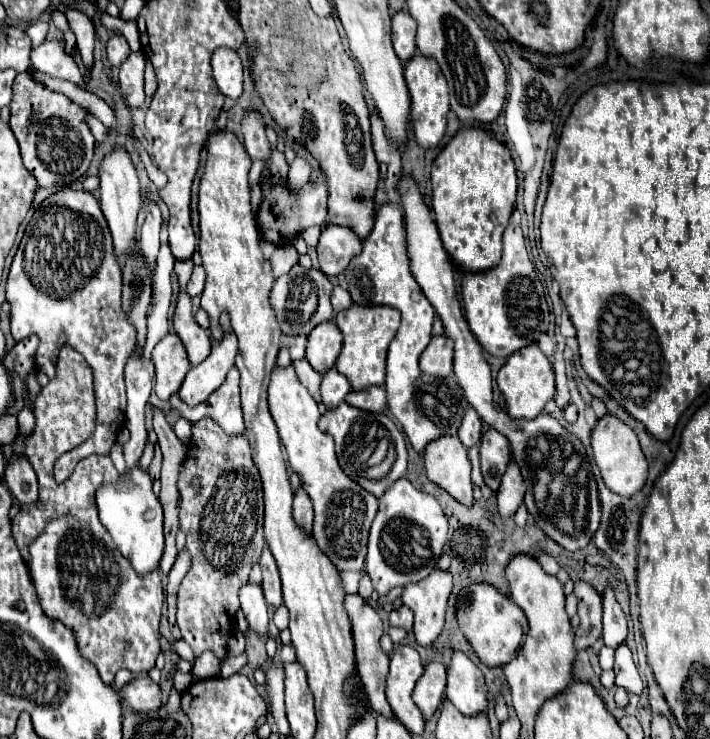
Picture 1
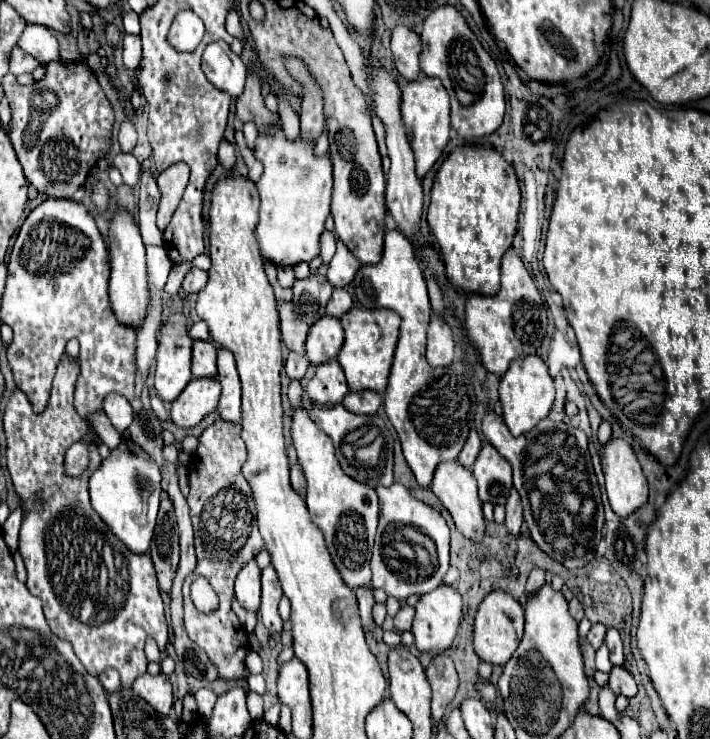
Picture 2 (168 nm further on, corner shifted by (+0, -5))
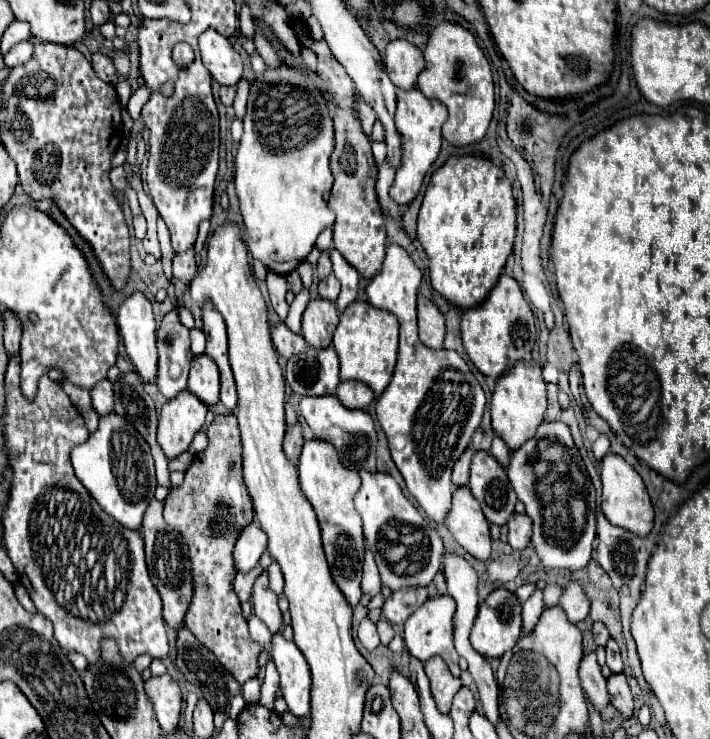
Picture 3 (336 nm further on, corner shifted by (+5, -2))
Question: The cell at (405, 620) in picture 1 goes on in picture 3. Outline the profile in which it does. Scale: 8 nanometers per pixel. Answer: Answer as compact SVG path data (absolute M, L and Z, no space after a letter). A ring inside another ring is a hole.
M400 587L392 591L392 595L386 599L382 611L392 625L400 627L412 615L412 611L418 609L428 599L430 599L428 587Z

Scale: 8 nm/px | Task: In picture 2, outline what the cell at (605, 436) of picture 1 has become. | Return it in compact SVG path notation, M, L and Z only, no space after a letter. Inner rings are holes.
M611 438L603 446L603 474L609 504L619 516L629 516L647 502L647 478L635 450L623 438Z

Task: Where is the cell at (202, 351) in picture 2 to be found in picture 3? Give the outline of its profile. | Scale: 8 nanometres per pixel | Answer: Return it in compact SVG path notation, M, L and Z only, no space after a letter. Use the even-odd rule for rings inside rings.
M206 355L194 357L192 369L190 369L190 379L188 379L188 391L192 395L196 395L206 407L212 407L220 401L218 367Z

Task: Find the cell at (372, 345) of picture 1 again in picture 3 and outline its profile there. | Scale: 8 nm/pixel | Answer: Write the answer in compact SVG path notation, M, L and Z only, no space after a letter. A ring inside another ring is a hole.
M354 301L348 309L340 313L340 323L334 331L334 347L340 357L340 379L342 381L362 381L376 397L388 387L398 353L398 319L384 309L370 303Z

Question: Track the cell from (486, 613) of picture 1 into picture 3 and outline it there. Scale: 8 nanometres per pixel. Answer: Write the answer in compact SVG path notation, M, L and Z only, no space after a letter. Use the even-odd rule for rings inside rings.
M504 587L492 591L480 605L474 627L472 627L470 641L472 641L474 649L478 653L482 653L484 657L502 657L506 651L510 651L522 635L522 615L520 613L522 613L520 603L512 591L508 591Z

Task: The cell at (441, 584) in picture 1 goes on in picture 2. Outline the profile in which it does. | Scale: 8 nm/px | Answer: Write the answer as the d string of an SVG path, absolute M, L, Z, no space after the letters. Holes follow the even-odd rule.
M439 584L435 592L423 594L415 604L415 646L421 652L449 648L457 634L461 614L461 594L453 586Z

